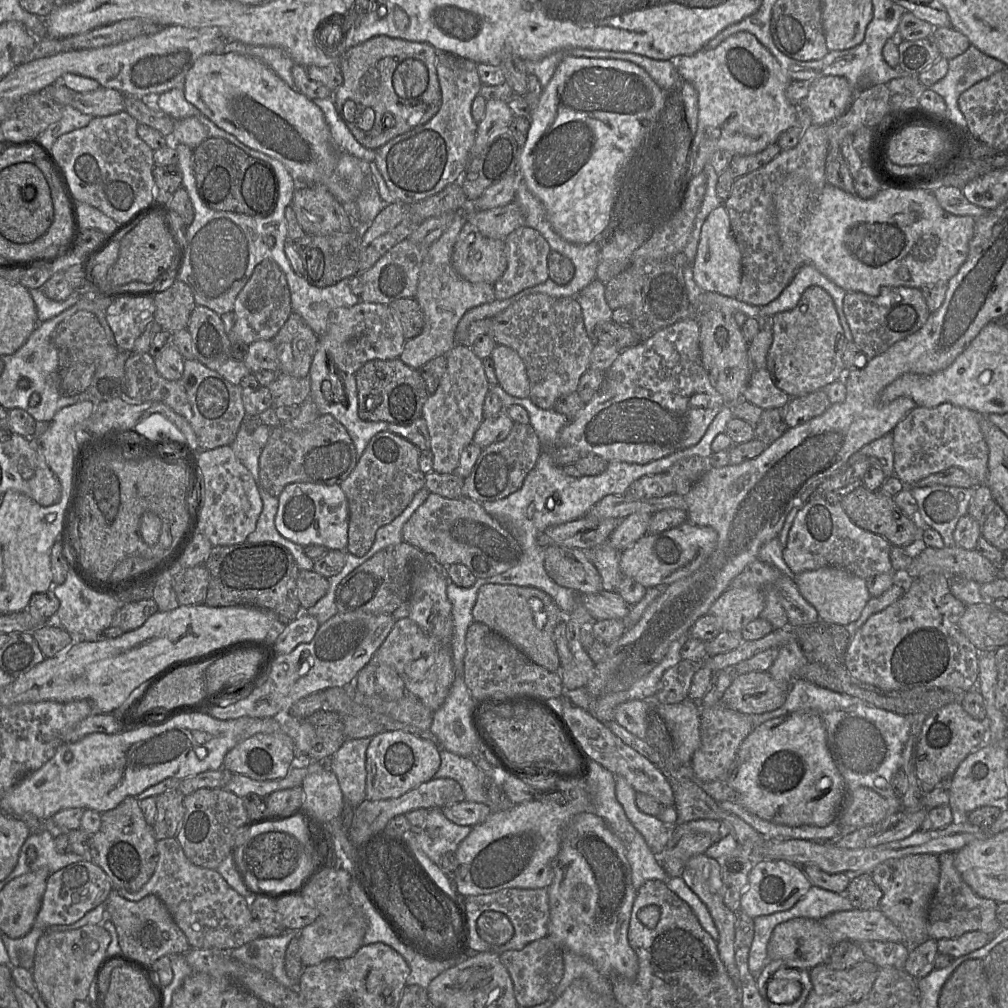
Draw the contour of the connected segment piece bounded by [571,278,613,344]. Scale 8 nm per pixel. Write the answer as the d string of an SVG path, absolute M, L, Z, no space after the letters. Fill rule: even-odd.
M595 278L576 296L571 296L580 305L586 331L595 344L598 343L594 336L595 326L612 320L613 311L605 300L604 289L605 284Z

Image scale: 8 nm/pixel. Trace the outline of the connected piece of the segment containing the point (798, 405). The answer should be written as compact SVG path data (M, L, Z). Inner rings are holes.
M826 389L791 398L785 408L785 422L789 428L799 426L821 415L830 404Z

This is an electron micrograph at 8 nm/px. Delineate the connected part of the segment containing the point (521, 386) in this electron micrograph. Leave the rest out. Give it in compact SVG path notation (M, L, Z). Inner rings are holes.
M497 345L491 353L500 385L508 394L518 398L530 396L530 381L524 361L512 348Z

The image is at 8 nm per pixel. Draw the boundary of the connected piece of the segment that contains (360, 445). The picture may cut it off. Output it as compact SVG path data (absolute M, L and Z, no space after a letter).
M321 337L318 338L318 343L316 346L315 353L312 358L310 370L309 370L309 379L311 383L311 394L310 398L315 403L317 410L320 415L331 415L338 422L340 422L349 433L357 452L358 459L364 453L370 439L381 431L386 431L386 424L390 422L385 421L364 421L359 417L358 414L358 393L355 374L343 373L337 369L334 364L334 361L330 354L325 350L324 346L321 343Z

